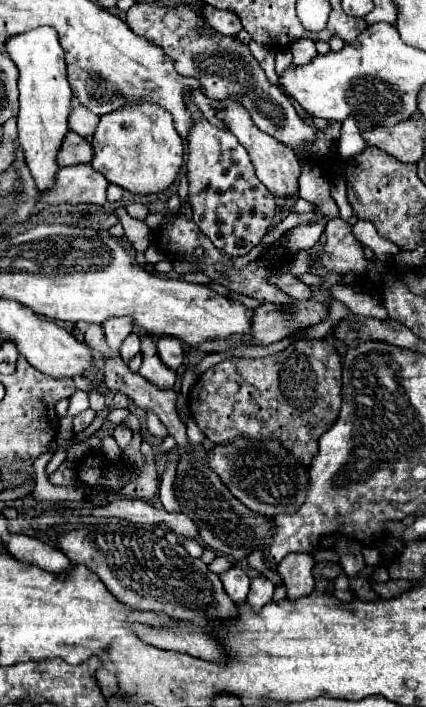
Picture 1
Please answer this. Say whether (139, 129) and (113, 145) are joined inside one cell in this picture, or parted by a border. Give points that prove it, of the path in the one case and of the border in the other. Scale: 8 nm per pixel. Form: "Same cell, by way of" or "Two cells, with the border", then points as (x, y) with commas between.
Same cell, by way of (127, 141)

